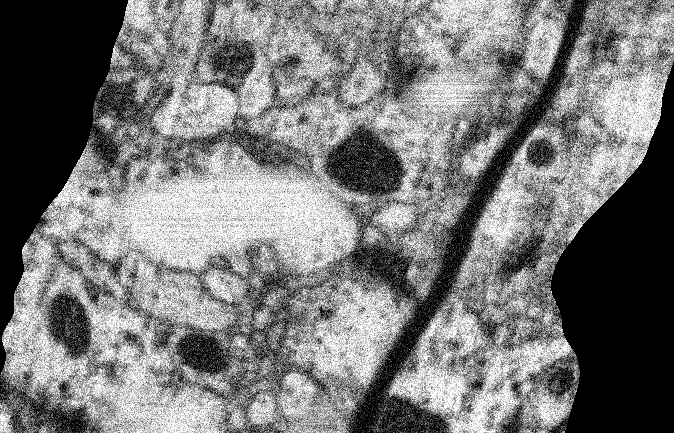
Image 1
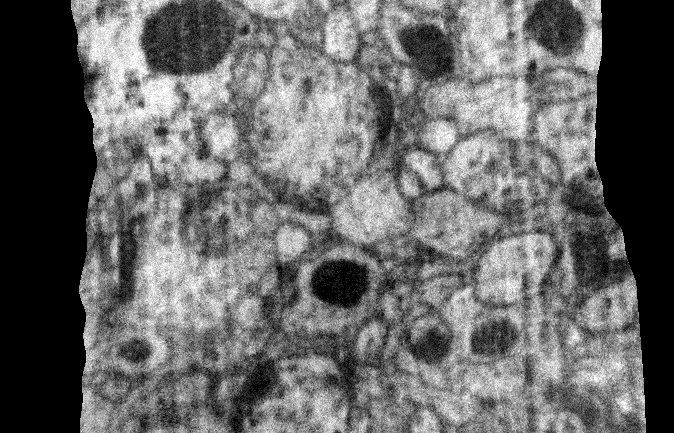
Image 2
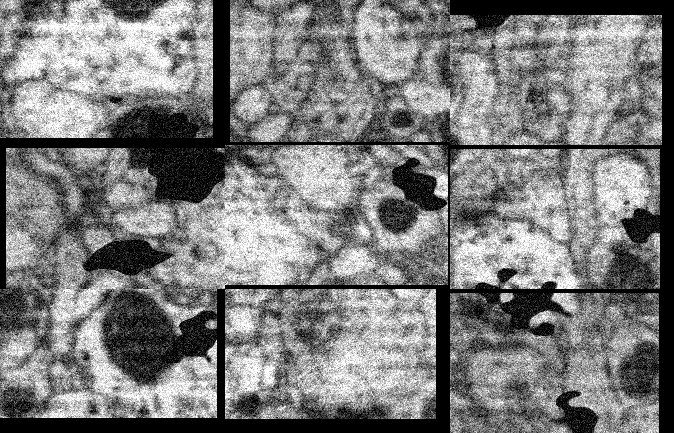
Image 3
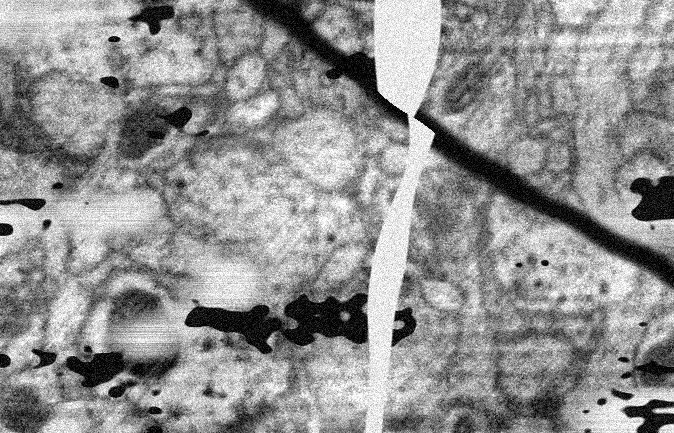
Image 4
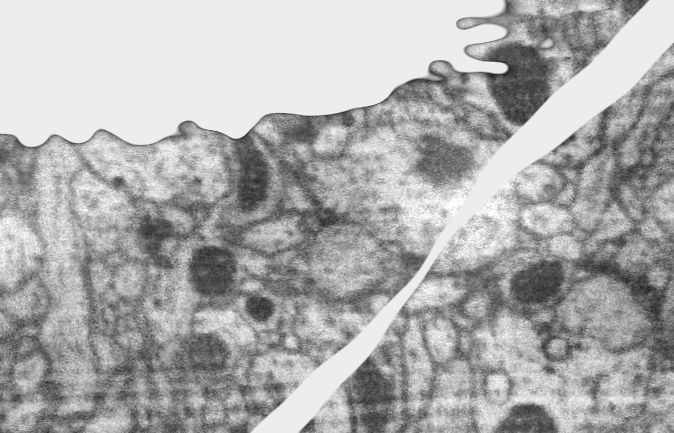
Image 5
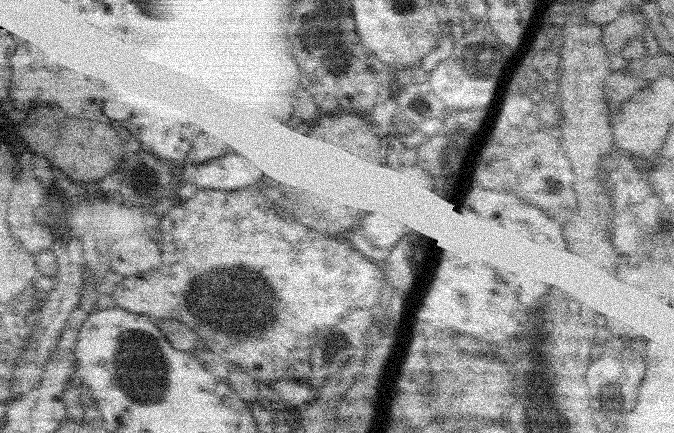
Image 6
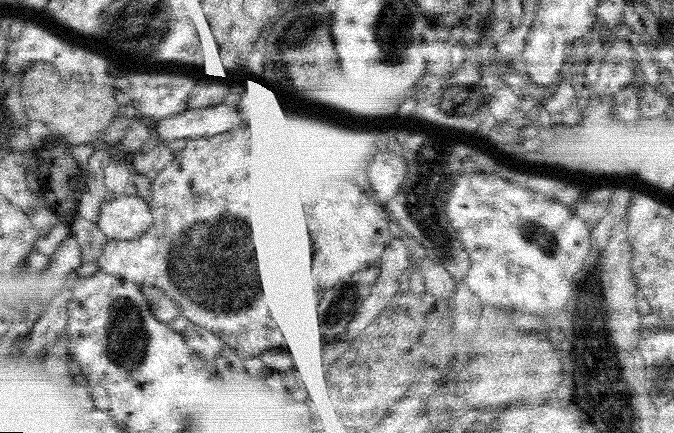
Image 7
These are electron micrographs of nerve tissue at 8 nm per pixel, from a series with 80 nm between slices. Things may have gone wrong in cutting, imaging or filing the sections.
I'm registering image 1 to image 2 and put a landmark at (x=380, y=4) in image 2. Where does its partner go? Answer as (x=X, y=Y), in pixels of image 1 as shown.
(x=247, y=411)

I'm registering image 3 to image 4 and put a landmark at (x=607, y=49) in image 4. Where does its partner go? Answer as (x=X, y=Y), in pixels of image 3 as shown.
(x=603, y=45)

